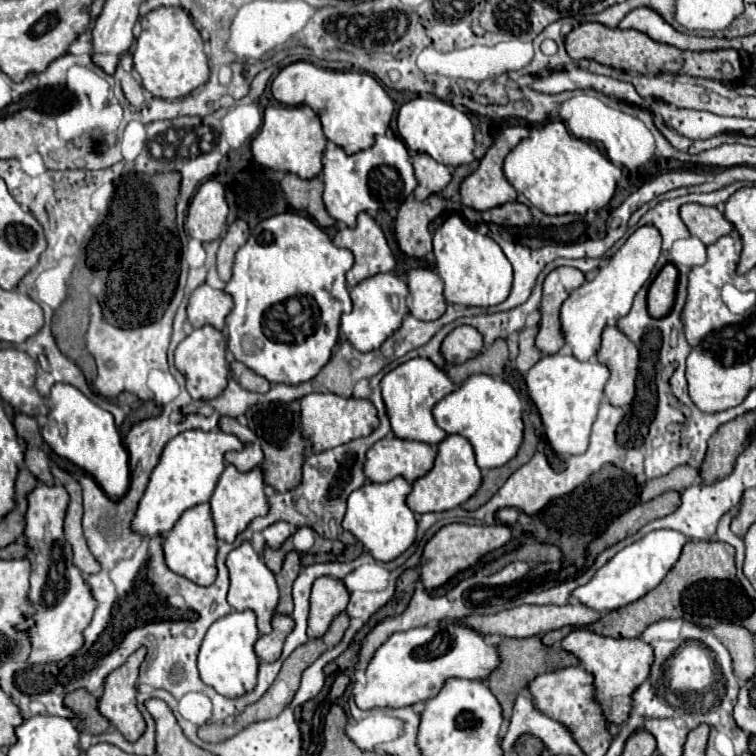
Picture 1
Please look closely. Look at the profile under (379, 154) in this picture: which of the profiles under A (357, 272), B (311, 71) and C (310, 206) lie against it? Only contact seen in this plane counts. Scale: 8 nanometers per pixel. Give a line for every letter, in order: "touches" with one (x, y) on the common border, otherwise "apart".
A: touches (356, 219)
B: touches (357, 151)
C: touches (323, 202)

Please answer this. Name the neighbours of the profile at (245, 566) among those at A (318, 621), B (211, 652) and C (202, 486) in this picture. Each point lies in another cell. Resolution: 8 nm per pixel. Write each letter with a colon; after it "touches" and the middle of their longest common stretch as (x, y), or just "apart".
A: apart
B: touches (253, 613)
C: apart

